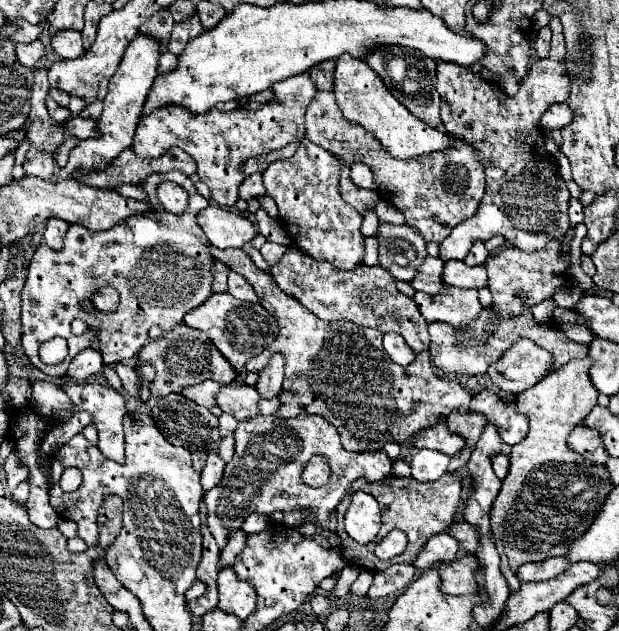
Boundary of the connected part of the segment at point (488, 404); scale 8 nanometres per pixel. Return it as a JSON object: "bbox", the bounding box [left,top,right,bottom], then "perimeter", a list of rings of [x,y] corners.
{"bbox":[470,389,528,445],"perimeter":[[[482,389],[472,397],[470,411],[480,411],[490,423],[500,429],[500,437],[508,445],[516,445],[524,439],[528,431],[528,417],[520,415],[514,403],[504,403],[504,399],[492,389]]]}

